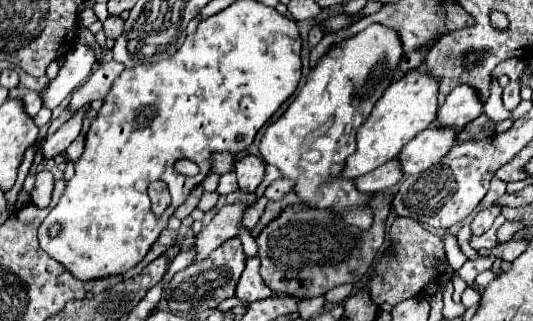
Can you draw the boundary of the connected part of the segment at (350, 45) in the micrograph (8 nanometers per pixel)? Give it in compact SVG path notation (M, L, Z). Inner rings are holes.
M370 25L356 37L342 41L318 61L316 69L310 71L306 85L284 115L266 129L258 145L264 163L276 165L284 177L294 179L294 193L308 205L334 207L348 223L362 229L372 223L372 211L364 205L370 195L358 193L354 181L338 179L338 173L342 171L346 157L356 151L354 135L358 127L366 121L384 89L392 83L398 71L398 59L402 59L402 45L398 43L398 35L386 31L386 27ZM330 177L334 177L332 183L328 181Z

